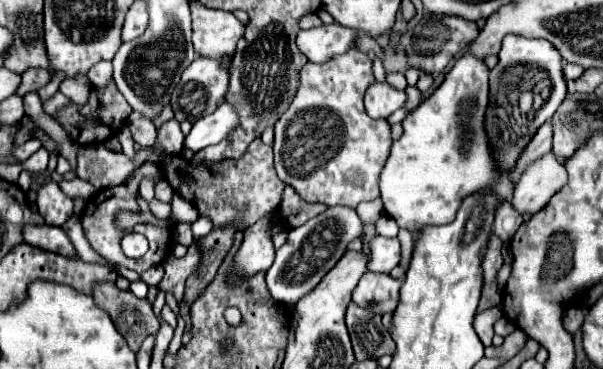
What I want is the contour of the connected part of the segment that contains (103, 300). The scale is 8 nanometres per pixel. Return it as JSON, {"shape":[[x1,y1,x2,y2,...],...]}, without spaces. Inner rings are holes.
{"shape":[[96,283,94,303,110,315,132,351,138,351,142,341,160,327,148,299,138,299,134,293,120,291,114,283]]}

